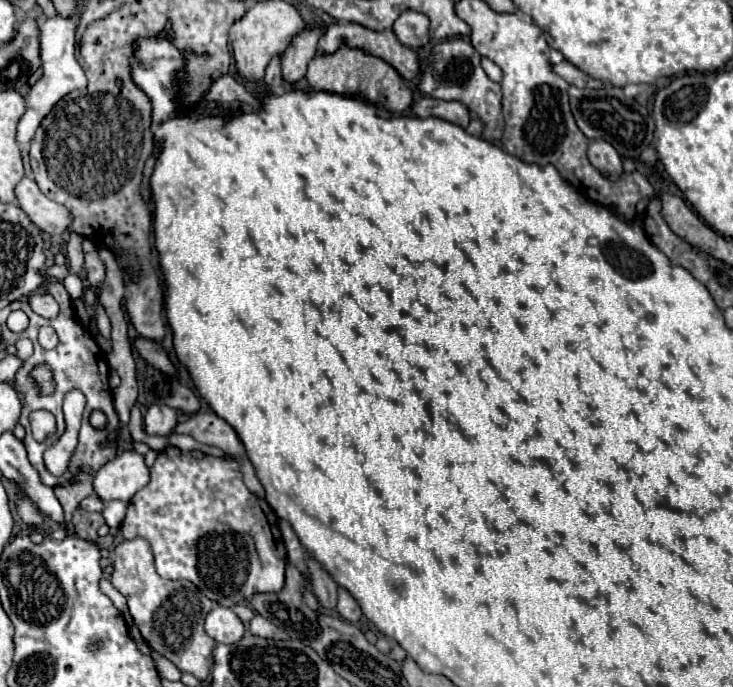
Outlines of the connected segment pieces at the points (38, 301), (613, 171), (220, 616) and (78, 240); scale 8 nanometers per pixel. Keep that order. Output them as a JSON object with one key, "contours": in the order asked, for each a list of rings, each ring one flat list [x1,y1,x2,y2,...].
{"contours":[[[34,293,34,295,28,297,28,301,30,301,30,307,38,315,42,315,46,319,54,319,58,315,58,311,60,311,56,299,52,299,50,293]],[[604,139,590,141,588,159,598,171,608,175,610,179,616,179,622,173,622,159,618,151,610,143,604,143]],[[216,605,204,623,206,633,216,641,216,643,236,643,244,635,244,625,236,617,236,613,228,607]],[[73,232,70,234,70,241,66,245,66,256,70,272,77,272,82,280,86,280,86,274,83,269,85,254,82,250,84,237]]]}

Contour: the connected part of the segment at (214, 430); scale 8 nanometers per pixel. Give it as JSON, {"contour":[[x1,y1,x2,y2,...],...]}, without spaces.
{"contour":[[198,411,198,415,194,413,188,421,178,423,174,433,186,433,186,435,194,437,198,443,220,447,224,453,228,453,236,459,246,457,246,449,244,449,240,437,236,435,236,431,214,413]]}

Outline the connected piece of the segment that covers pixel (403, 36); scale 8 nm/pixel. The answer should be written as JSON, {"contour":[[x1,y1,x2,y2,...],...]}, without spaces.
{"contour":[[408,9,396,19,392,29,394,29,396,37,400,39,400,43,404,43,406,47,418,49,418,47,424,47,430,41,428,27,430,27,430,21,424,13]]}

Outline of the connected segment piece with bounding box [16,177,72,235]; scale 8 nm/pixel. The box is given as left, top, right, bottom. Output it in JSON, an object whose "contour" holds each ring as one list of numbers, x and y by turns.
{"contour":[[24,177,16,187,16,197,20,207,26,211,26,215,44,231,50,235,62,235,64,231,70,231,72,227,72,215,70,211,50,201,36,185,34,179]]}

